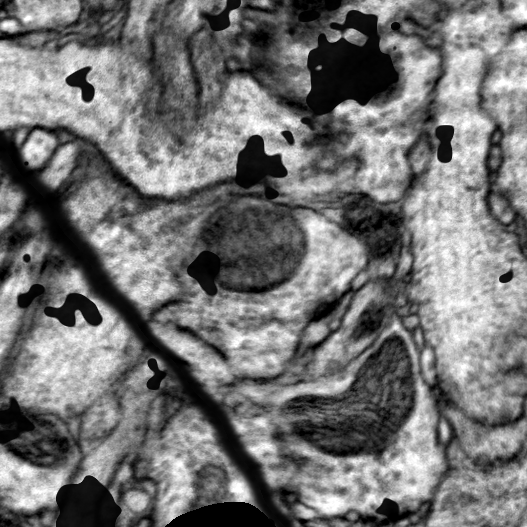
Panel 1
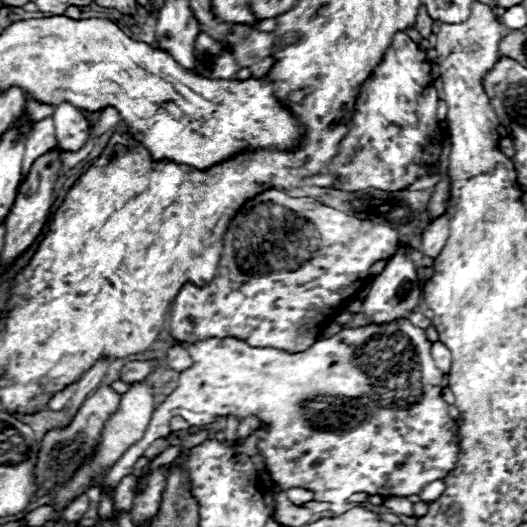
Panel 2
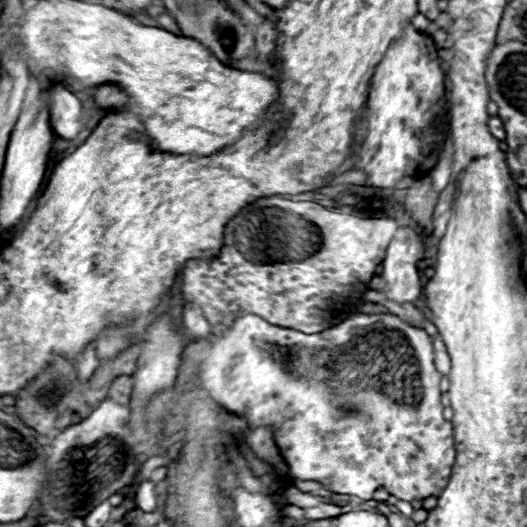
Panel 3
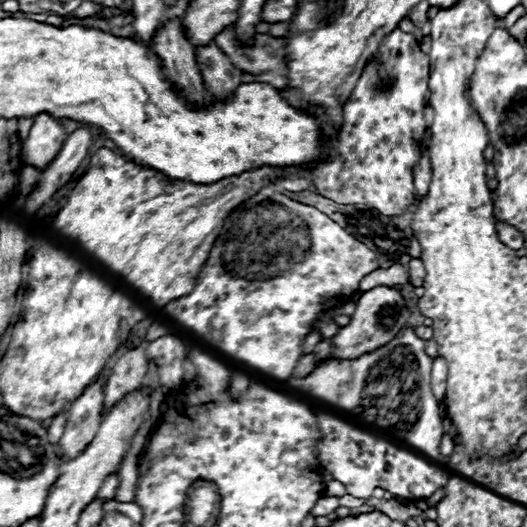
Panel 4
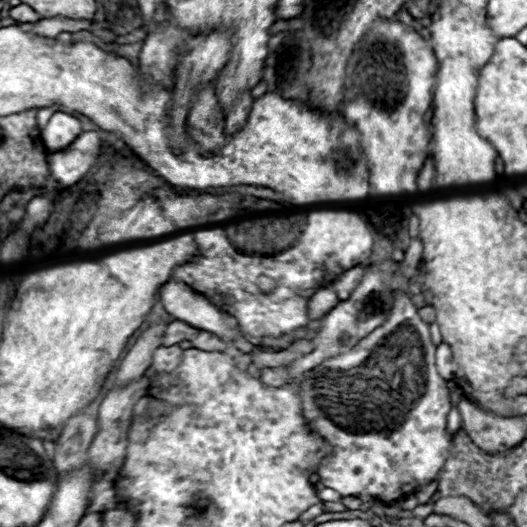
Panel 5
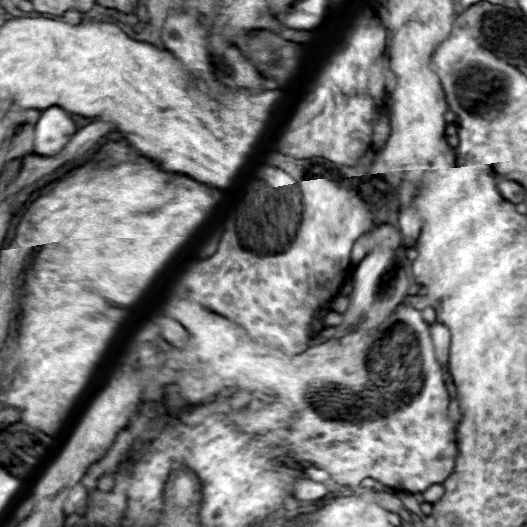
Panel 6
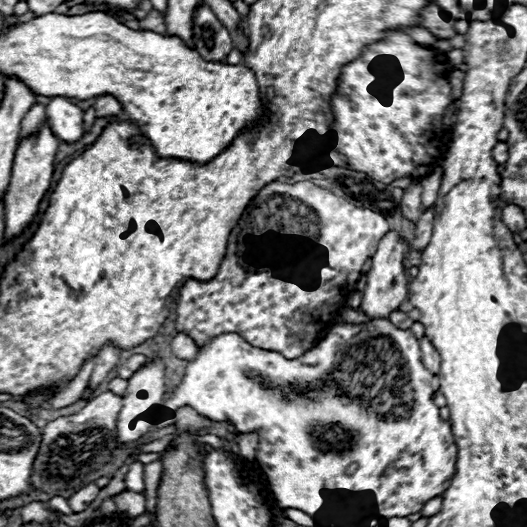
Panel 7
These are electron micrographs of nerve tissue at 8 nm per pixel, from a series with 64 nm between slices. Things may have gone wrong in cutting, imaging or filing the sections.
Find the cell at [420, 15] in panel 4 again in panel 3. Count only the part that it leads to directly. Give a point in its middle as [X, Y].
[427, 3]

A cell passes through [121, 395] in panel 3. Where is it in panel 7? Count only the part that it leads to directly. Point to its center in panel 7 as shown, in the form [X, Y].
[118, 386]

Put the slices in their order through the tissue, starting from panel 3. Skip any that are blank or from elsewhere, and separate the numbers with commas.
3, 7, 2, 6, 4, 1, 5

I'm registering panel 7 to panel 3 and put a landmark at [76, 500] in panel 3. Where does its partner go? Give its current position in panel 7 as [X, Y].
[61, 481]

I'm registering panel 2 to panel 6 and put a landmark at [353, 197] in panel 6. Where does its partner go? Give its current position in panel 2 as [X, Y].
[379, 229]

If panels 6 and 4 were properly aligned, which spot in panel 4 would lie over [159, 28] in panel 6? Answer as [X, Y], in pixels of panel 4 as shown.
[146, 21]

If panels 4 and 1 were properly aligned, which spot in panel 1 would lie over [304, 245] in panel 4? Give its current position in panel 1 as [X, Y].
[298, 252]

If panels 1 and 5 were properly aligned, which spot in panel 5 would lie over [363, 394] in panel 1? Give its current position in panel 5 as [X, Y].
[375, 372]

